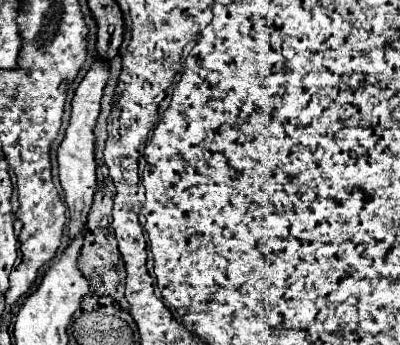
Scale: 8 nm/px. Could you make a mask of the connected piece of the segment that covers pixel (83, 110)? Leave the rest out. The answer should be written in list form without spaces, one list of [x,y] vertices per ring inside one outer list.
[[[95,60],[91,70],[85,74],[85,78],[79,82],[75,96],[71,100],[71,120],[65,130],[65,140],[59,146],[59,178],[61,186],[65,190],[65,202],[69,208],[69,242],[75,240],[81,232],[85,232],[87,226],[87,214],[93,204],[93,196],[97,190],[97,176],[95,176],[95,134],[93,126],[99,116],[99,102],[103,96],[103,88],[109,76],[109,64],[103,60]]]

